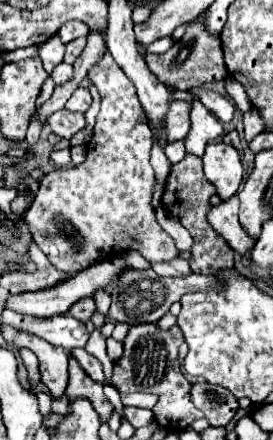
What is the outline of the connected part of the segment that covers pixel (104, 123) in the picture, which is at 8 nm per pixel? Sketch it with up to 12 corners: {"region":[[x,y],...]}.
{"region":[[108,52],[86,160],[24,214],[50,264],[178,258],[154,218],[152,130]]}

